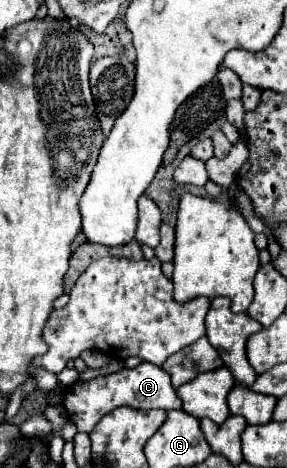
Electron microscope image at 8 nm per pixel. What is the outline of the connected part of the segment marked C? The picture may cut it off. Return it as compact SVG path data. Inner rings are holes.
M141 363L135 369L121 369L111 375L99 375L81 385L71 385L63 405L67 417L77 425L77 429L91 433L99 419L117 407L129 405L133 409L181 409L181 399L177 397L169 375L161 367L153 363Z

